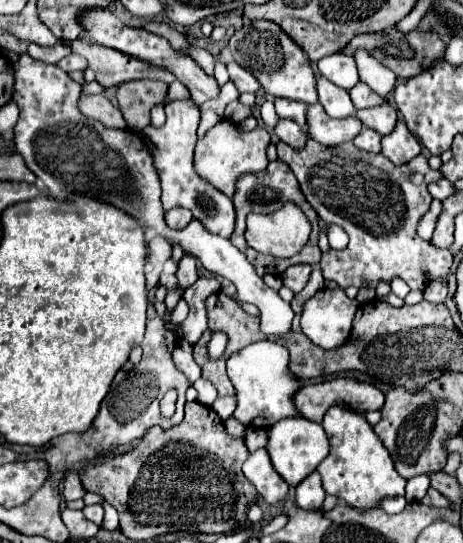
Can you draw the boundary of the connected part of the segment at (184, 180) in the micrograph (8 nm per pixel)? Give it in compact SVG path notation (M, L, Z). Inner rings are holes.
M183 99L183 101L171 101L165 105L167 121L163 127L153 129L153 125L141 129L145 145L149 145L149 153L153 157L153 163L157 167L159 179L161 179L161 201L165 209L171 207L185 207L193 213L193 219L201 221L201 225L219 237L231 237L235 227L235 209L229 197L225 197L215 185L205 181L197 175L193 167L193 151L197 143L197 127L201 119L201 111L195 101Z

